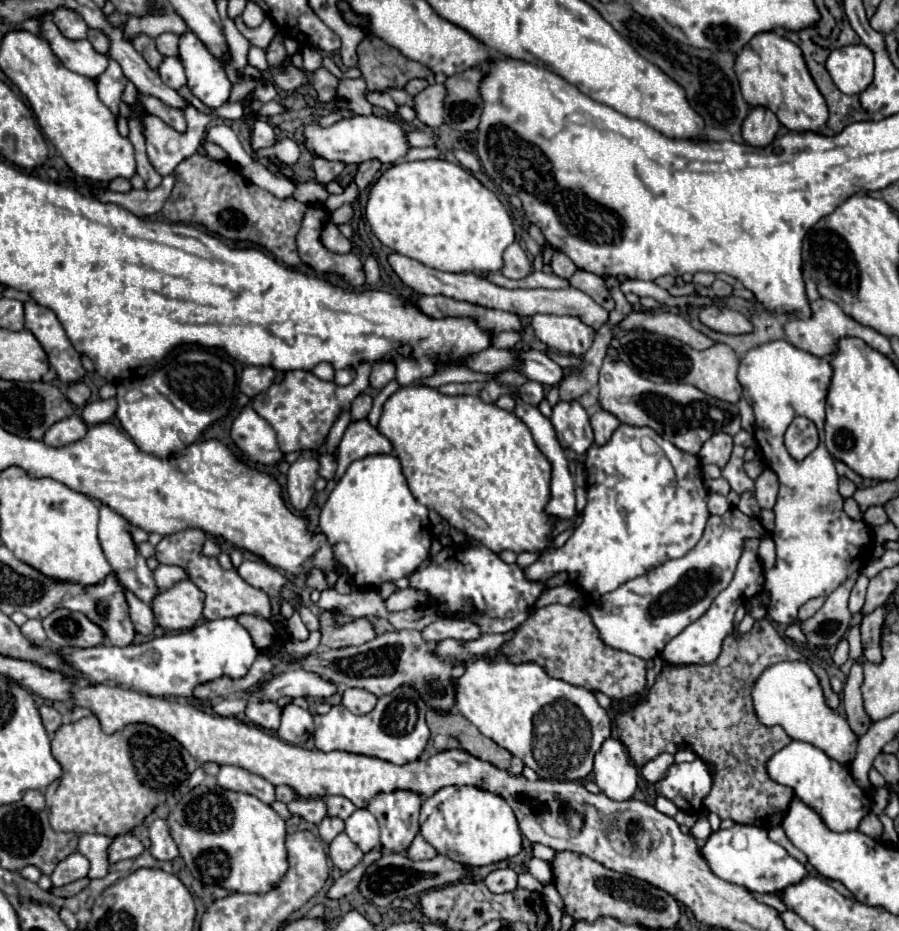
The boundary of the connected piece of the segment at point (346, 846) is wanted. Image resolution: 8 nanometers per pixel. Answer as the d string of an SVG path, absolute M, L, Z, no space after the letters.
M338 834L330 844L330 858L336 868L348 872L362 862L364 852L360 852L360 848L346 834Z

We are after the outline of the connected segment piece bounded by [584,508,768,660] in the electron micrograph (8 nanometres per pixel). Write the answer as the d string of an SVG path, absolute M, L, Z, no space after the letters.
M736 508L728 510L726 516L710 516L702 540L686 556L666 560L648 574L624 582L616 592L608 592L586 604L584 610L590 614L606 646L642 660L652 660L674 636L698 620L710 608L712 600L730 584L744 540L764 536L768 534L760 522Z

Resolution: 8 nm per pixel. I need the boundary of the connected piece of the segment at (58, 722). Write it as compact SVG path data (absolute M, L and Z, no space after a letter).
M40 706L40 716L42 716L42 722L44 722L44 728L46 728L46 732L52 736L62 724L64 724L64 720L62 720L62 714L58 712L58 710L54 710L54 708L50 708L50 706Z

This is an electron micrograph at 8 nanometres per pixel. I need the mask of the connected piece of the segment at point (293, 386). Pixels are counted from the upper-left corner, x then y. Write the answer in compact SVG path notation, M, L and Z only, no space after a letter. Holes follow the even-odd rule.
M360 364L356 378L348 386L324 382L324 380L316 378L312 372L304 372L304 370L286 372L284 382L272 384L268 390L264 390L252 398L252 408L256 410L256 414L260 418L264 418L274 428L282 454L296 452L300 448L316 448L326 442L330 428L338 420L338 416L344 410L350 410L352 400L368 388L370 370L372 370L370 364ZM302 432L308 434L308 438L304 436L304 442L300 440Z

